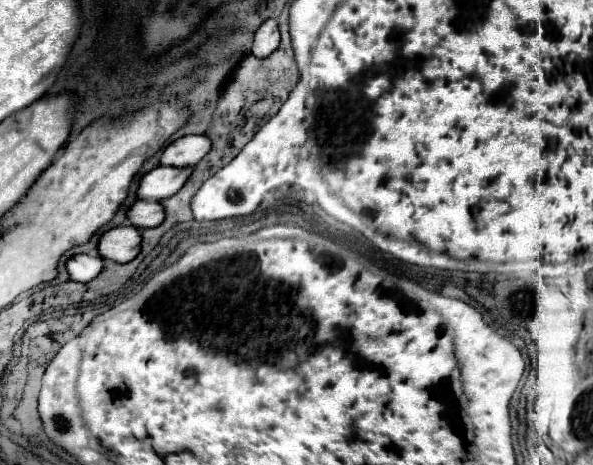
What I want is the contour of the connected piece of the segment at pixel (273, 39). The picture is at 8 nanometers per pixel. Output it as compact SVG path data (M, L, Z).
M267 19L257 31L255 31L255 39L253 39L253 49L251 53L255 57L267 57L269 53L273 53L273 49L277 49L279 45L279 29L277 29L277 21L275 19Z

